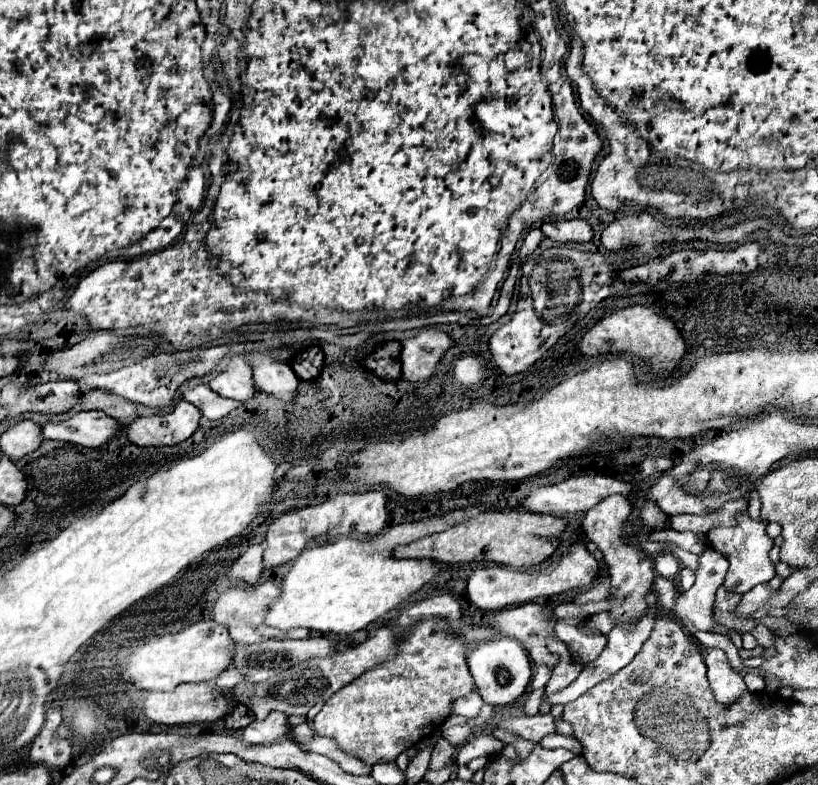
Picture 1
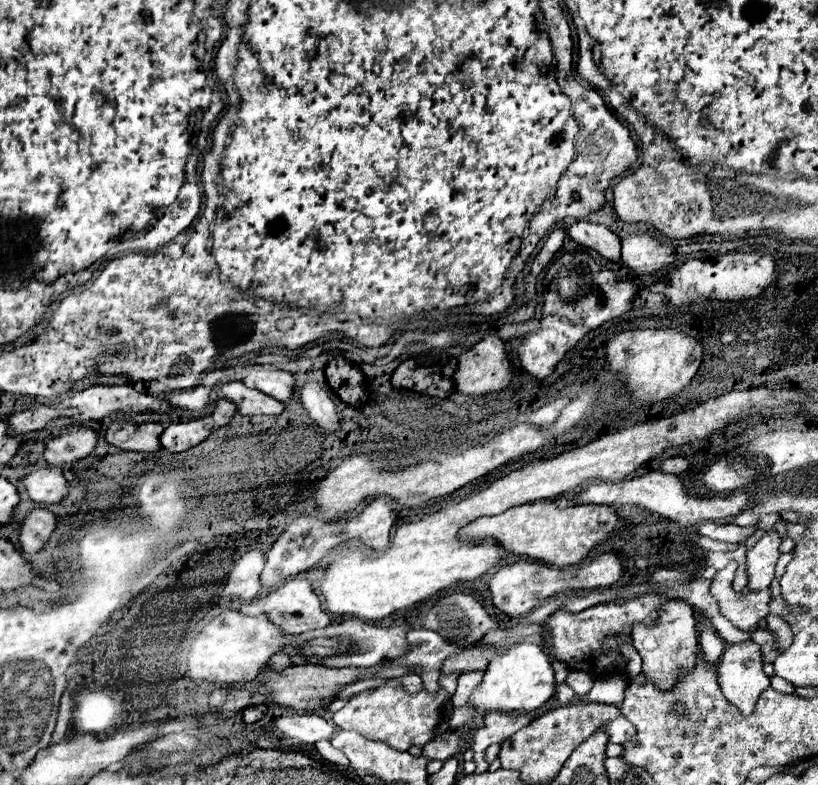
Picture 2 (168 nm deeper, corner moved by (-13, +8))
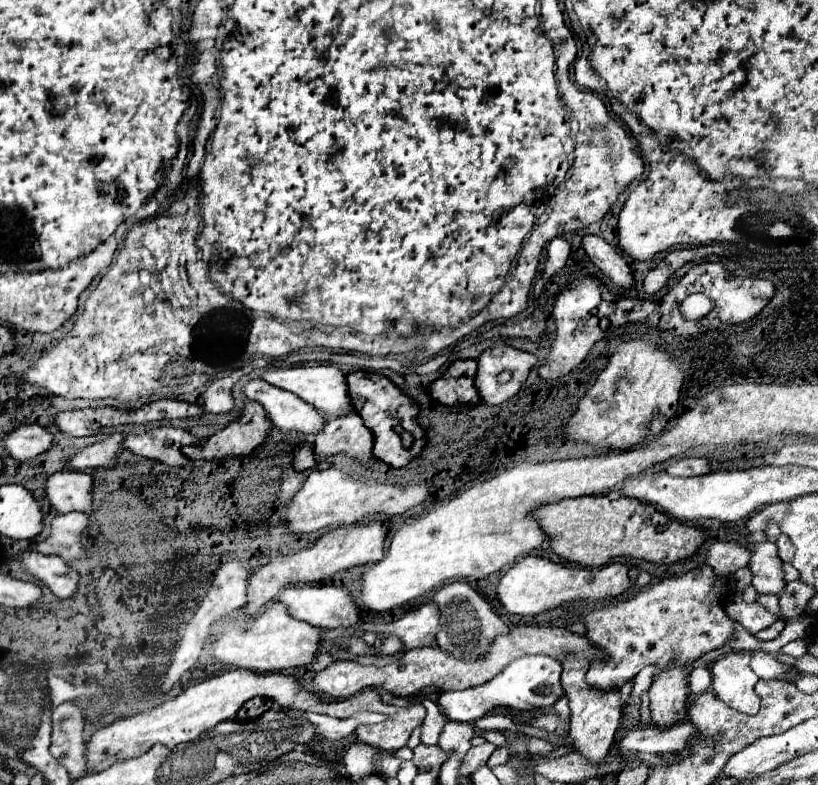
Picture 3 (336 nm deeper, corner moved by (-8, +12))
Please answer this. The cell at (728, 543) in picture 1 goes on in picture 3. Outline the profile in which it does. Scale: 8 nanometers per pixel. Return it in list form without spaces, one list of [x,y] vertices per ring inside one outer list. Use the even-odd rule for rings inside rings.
[[[769,541],[755,543],[751,549],[749,569],[753,573],[751,585],[755,587],[757,593],[779,595],[783,591],[785,581],[783,581],[781,559],[777,557],[775,543],[769,543]]]

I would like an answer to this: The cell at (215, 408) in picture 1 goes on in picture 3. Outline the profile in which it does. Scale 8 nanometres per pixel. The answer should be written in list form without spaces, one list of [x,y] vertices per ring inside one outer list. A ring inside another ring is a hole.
[[[261,379],[247,381],[243,393],[249,401],[261,403],[267,419],[281,431],[301,431],[305,435],[315,435],[315,431],[323,427],[323,417],[315,407],[293,393],[263,383]]]

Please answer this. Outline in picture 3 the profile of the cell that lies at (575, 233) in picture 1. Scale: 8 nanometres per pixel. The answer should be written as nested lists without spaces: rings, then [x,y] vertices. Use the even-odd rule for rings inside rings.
[[[585,235],[583,249],[589,259],[619,287],[631,287],[633,275],[627,261],[617,253],[617,249],[599,235]]]

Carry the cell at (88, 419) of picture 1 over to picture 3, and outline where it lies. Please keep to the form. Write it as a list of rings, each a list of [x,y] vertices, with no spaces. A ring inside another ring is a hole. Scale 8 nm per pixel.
[[[157,427],[145,433],[127,433],[123,439],[123,447],[133,451],[135,455],[159,459],[161,463],[181,467],[189,459],[181,453],[183,445],[195,445],[199,443],[197,437],[183,429],[175,427]]]

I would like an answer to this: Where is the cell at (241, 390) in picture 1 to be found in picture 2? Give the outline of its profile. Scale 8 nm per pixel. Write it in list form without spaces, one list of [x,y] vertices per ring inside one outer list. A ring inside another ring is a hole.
[[[282,369],[250,371],[248,377],[244,379],[244,385],[258,389],[278,401],[288,401],[296,389],[294,375],[290,371],[282,371]]]

